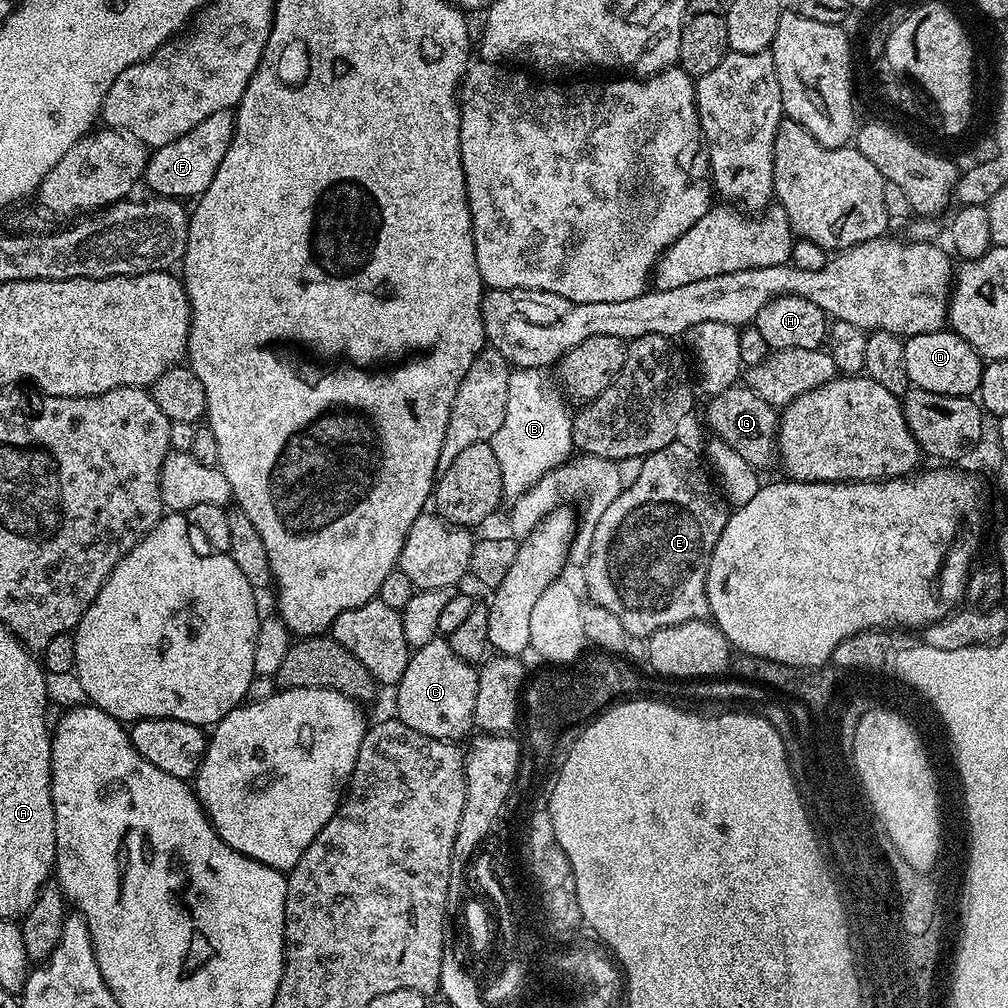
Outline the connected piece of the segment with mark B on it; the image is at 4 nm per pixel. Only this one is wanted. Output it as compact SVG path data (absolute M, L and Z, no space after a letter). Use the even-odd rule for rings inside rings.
M516 368L508 374L508 397L506 398L506 418L498 426L498 434L490 441L494 454L498 457L498 467L502 469L502 490L505 497L515 498L524 493L550 470L573 459L572 442L573 409L568 409L569 401L563 391L548 381L547 371L538 368Z

